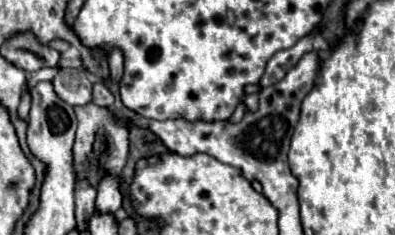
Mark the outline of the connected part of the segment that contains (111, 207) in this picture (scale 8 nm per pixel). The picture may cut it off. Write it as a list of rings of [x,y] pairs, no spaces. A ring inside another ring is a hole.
[[[107,175],[97,187],[97,197],[95,205],[99,213],[115,213],[121,207],[123,195],[119,191],[119,177],[117,175]]]

